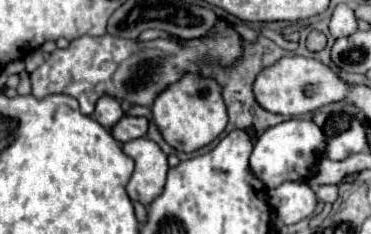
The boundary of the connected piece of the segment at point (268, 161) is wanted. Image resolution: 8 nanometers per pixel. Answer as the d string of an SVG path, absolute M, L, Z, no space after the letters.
M290 119L270 127L254 143L250 167L268 189L274 189L284 181L298 181L298 173L304 173L304 177L314 177L316 155L324 153L324 145L328 145L328 135L322 131L322 127L318 127L310 119Z

